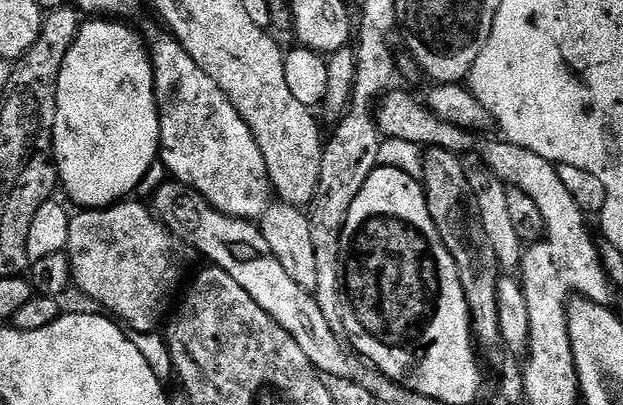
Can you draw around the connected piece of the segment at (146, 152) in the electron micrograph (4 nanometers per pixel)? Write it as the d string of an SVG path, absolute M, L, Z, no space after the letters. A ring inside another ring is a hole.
M96 17L85 22L81 26L80 32L76 35L74 45L70 53L66 55L63 71L58 81L58 117L56 118L56 142L54 144L54 154L58 164L58 179L62 184L62 191L65 191L80 209L103 209L111 207L121 201L127 200L128 195L144 178L148 175L148 170L152 167L152 162L157 162L162 151L160 142L160 104L156 101L156 69L152 65L152 57L149 48L144 47L140 40L140 35L132 27L127 27L127 22L113 21L108 17Z

